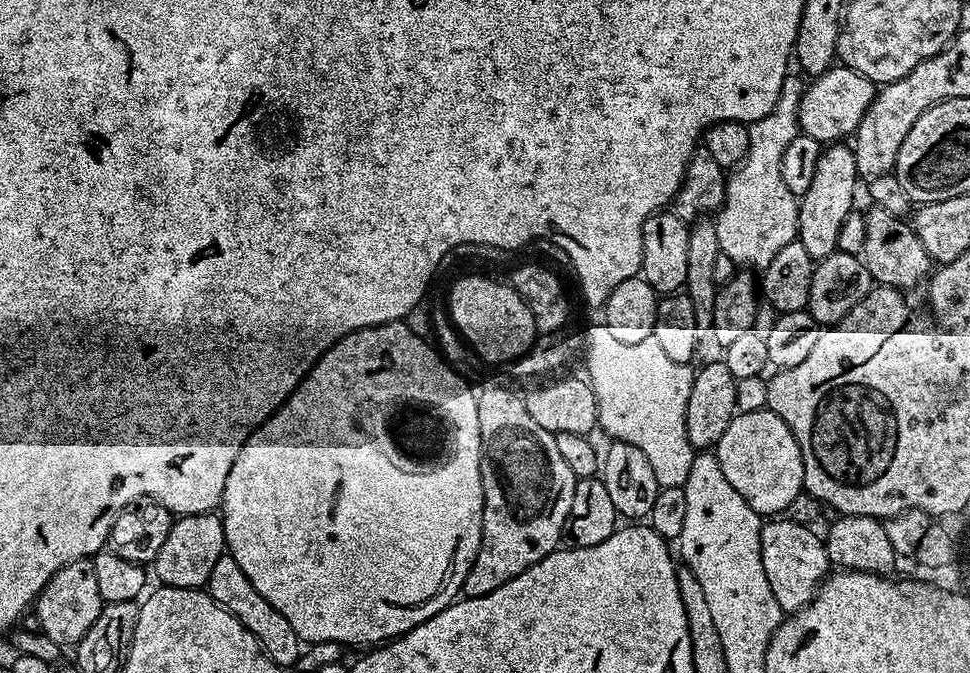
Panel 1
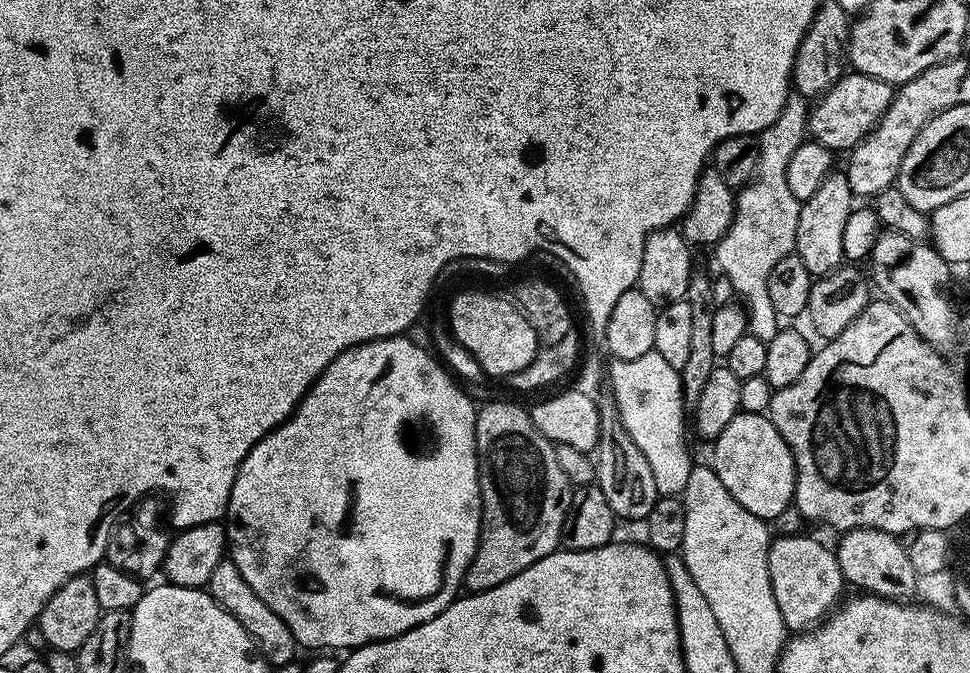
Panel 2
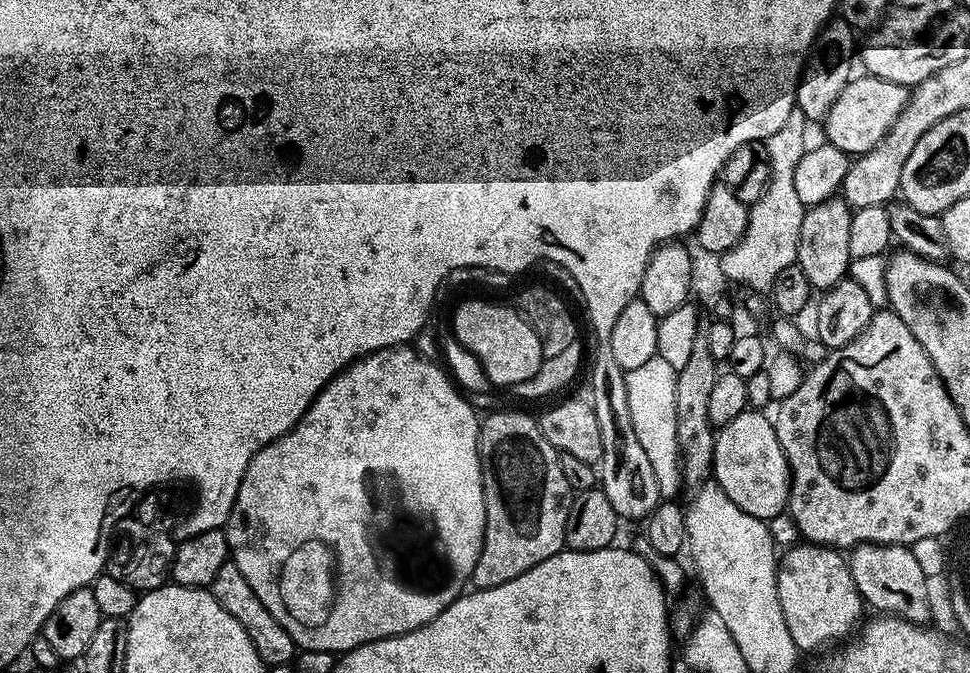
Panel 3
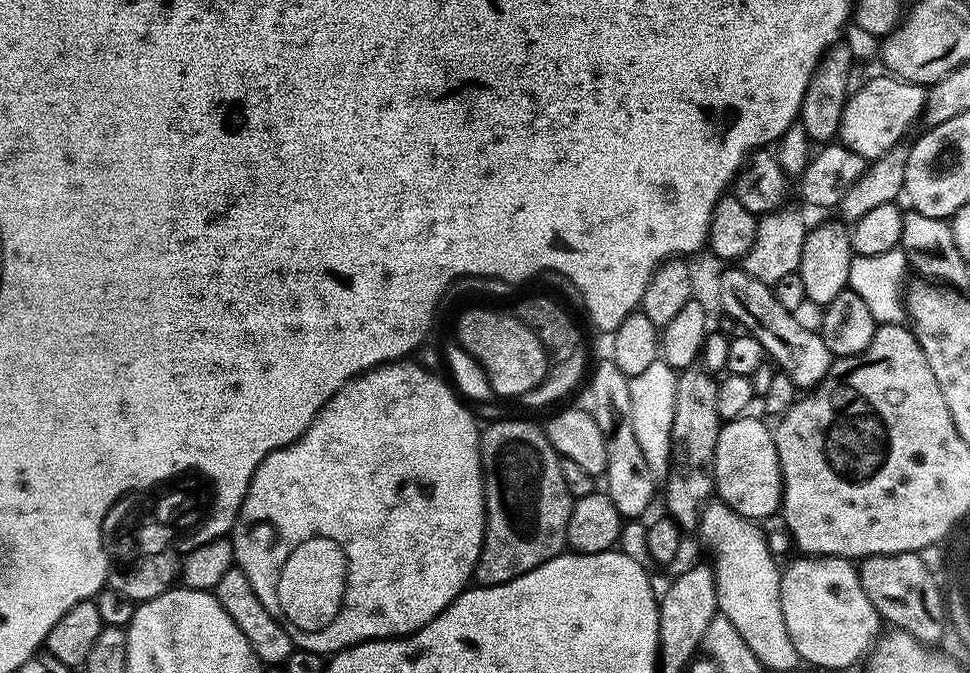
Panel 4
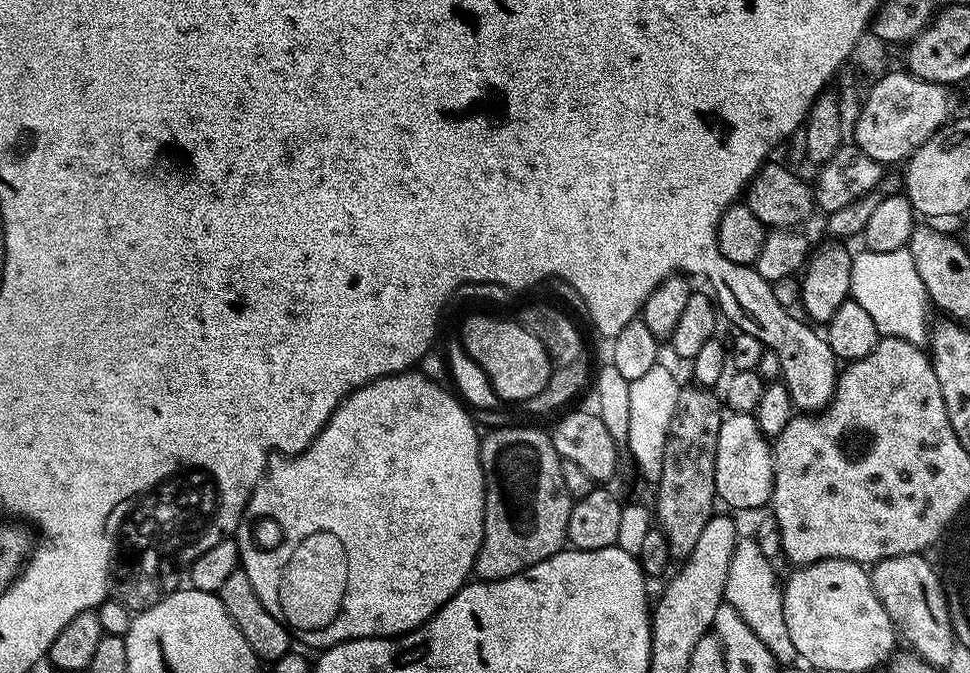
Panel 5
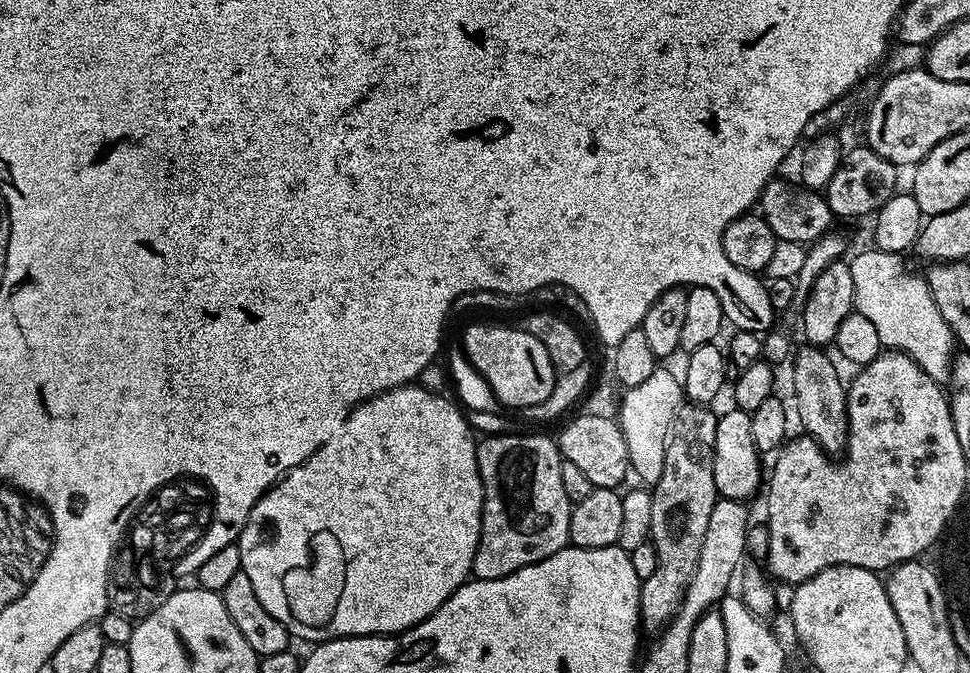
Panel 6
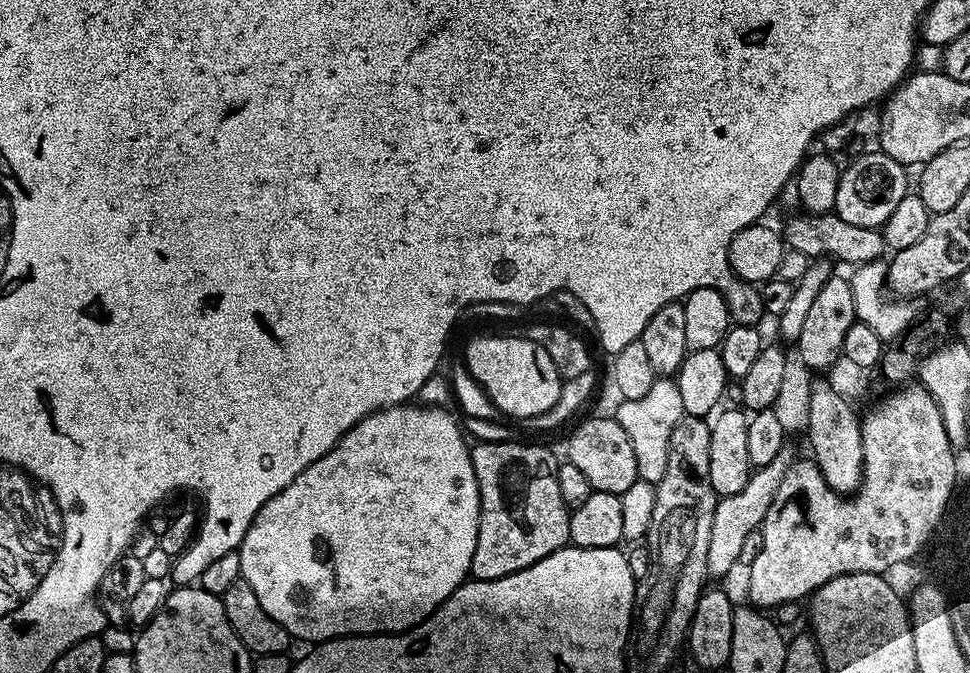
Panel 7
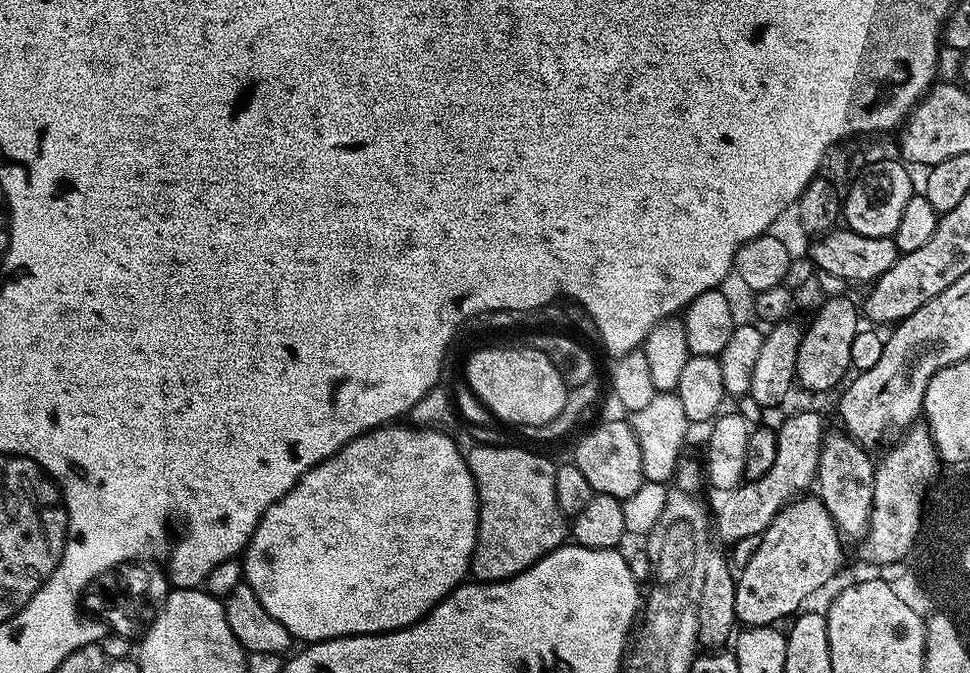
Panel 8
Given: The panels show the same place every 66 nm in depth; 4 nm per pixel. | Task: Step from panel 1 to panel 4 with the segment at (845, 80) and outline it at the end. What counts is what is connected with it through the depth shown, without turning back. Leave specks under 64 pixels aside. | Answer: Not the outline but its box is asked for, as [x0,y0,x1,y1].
[839,74,928,162]

